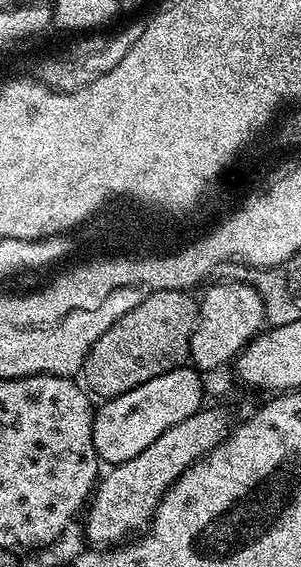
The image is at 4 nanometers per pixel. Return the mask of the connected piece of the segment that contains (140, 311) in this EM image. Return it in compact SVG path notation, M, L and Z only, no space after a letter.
M164 289L147 295L147 299L143 299L143 303L131 307L131 311L127 311L127 315L123 315L111 327L107 327L107 331L103 331L103 335L99 335L99 339L91 347L89 354L85 356L79 374L80 384L94 398L108 399L123 395L127 391L147 383L147 379L155 379L167 371L182 368L190 360L189 340L193 334L193 328L197 326L199 301L196 296L192 297L193 295L192 292L184 289Z

